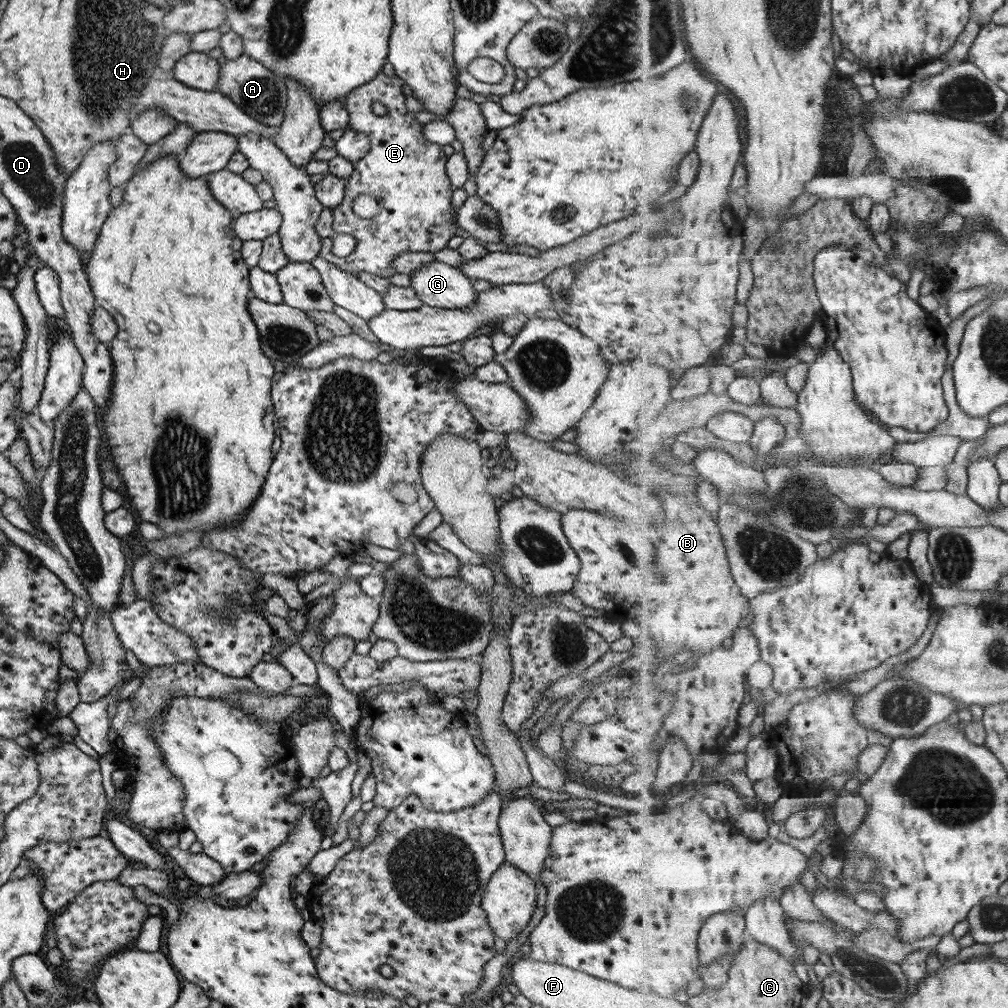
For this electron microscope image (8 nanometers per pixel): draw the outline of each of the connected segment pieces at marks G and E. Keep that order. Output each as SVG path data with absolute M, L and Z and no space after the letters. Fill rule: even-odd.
M435 260L416 268L410 275L410 287L418 296L423 305L435 308L454 309L470 307L475 300L477 292L471 286L472 281L459 269Z
M379 71L344 98L348 112L347 128L364 134L370 144L367 154L352 164L340 205L331 209L333 232L352 236L356 242L355 250L348 257L333 256L331 240L325 237L321 238L318 257L355 276L356 272L368 272L387 278L394 273L392 262L398 254L432 254L445 247L447 240L456 235L449 205L452 188L445 172L448 157L441 151L441 145L423 138L422 124L414 119L414 112L405 107L402 84L404 82L395 73L386 76ZM373 102L381 102L387 113L375 115L371 111ZM357 196L373 198L379 209L375 214L369 214L363 208L352 208Z

